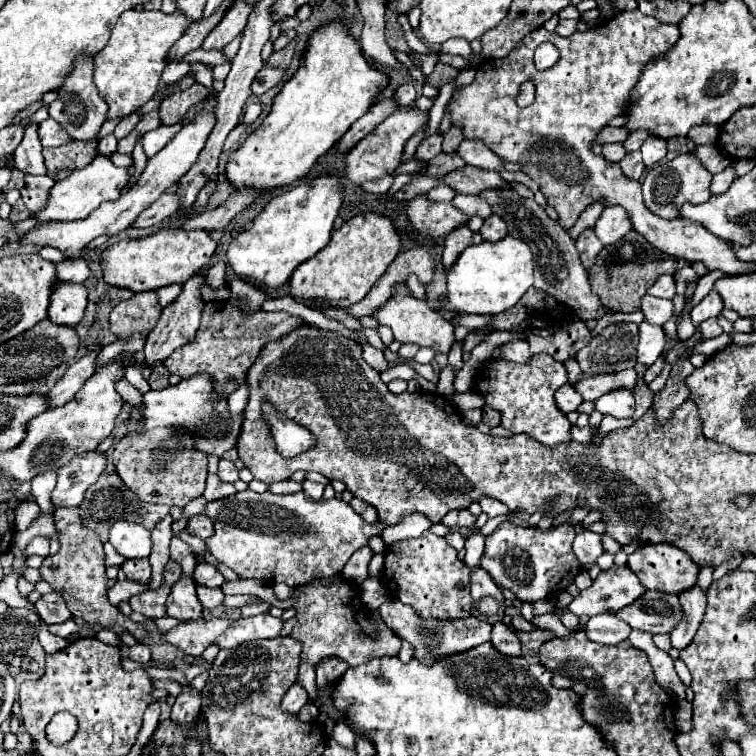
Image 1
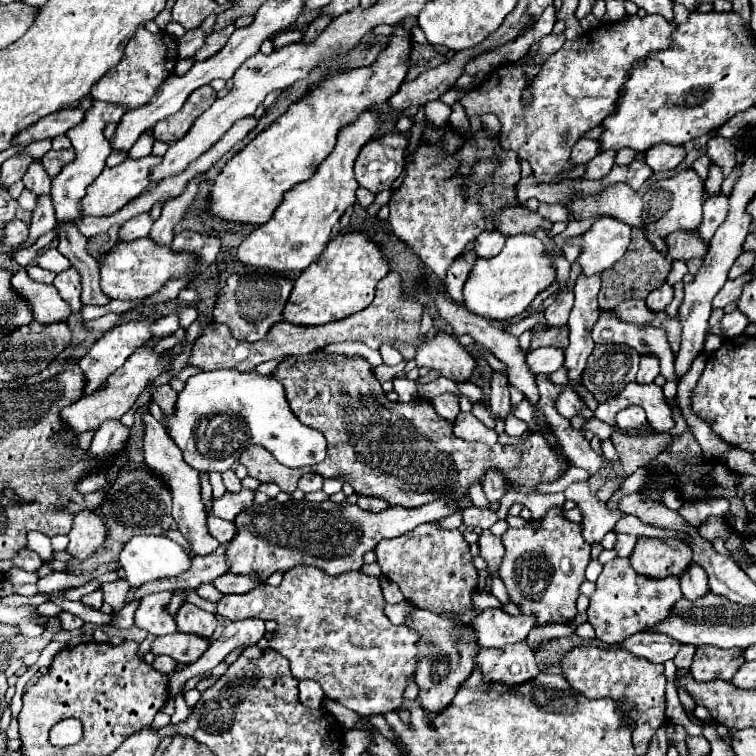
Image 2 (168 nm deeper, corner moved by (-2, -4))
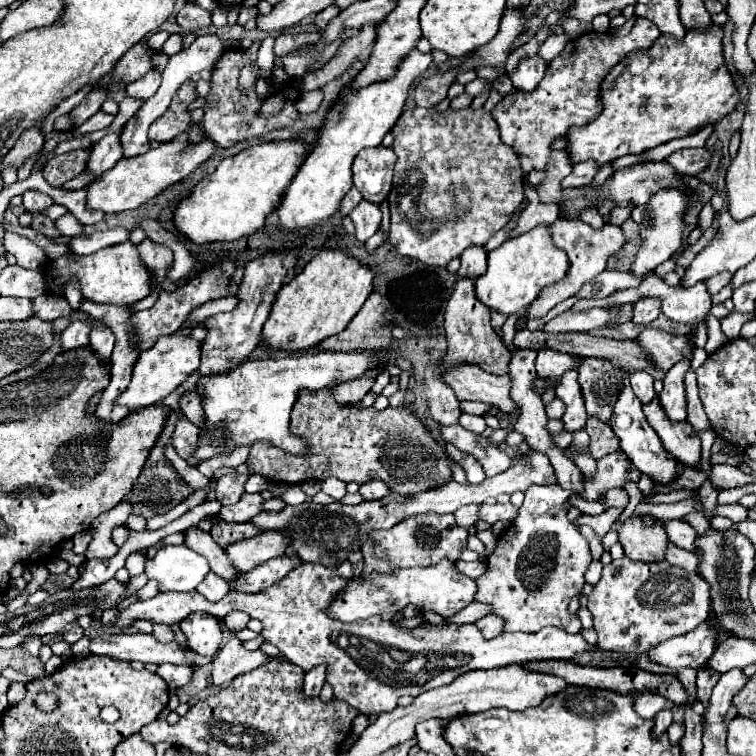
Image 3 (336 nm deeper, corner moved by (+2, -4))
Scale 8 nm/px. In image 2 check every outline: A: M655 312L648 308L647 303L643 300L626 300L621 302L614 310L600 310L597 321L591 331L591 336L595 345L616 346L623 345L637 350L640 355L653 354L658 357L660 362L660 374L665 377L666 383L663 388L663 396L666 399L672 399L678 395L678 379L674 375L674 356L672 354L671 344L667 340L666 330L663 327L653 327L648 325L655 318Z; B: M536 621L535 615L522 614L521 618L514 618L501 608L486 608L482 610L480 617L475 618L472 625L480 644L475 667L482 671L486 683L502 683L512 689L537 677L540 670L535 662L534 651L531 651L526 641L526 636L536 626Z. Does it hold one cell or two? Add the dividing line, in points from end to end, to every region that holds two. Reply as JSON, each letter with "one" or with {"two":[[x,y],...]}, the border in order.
{"A":{"two":[[614,310],[622,320],[647,325]]},"B":{"two":[[525,640],[507,643],[504,646],[480,647]]}}

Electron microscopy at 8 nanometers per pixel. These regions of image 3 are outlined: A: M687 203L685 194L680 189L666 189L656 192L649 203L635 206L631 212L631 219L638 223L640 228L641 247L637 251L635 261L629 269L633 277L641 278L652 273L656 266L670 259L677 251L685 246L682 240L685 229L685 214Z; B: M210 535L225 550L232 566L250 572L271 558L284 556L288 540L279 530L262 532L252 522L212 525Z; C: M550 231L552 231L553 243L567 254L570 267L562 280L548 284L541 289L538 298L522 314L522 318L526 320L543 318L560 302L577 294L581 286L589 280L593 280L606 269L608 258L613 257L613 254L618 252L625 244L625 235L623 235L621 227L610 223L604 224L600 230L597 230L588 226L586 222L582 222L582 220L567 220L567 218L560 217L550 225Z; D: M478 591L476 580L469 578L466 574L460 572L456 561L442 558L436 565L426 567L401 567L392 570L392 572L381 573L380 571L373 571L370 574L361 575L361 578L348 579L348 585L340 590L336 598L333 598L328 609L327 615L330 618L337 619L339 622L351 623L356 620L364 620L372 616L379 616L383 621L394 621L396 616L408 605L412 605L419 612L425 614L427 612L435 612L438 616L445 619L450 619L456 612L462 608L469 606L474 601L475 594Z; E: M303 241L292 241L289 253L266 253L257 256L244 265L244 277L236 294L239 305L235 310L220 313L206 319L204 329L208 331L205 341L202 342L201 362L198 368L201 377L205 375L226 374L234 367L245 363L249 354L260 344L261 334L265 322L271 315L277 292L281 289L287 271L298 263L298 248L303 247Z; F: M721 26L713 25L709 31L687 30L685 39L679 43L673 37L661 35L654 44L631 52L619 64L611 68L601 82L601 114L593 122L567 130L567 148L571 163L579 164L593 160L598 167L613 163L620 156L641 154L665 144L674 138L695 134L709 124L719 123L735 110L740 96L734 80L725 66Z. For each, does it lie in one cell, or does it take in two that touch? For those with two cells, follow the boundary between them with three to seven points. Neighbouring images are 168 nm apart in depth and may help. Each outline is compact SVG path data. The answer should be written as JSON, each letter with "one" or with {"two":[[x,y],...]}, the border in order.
{"A":"one","B":{"two":[[262,532],[236,541],[223,548]]},"C":"one","D":"one","E":"one","F":"one"}

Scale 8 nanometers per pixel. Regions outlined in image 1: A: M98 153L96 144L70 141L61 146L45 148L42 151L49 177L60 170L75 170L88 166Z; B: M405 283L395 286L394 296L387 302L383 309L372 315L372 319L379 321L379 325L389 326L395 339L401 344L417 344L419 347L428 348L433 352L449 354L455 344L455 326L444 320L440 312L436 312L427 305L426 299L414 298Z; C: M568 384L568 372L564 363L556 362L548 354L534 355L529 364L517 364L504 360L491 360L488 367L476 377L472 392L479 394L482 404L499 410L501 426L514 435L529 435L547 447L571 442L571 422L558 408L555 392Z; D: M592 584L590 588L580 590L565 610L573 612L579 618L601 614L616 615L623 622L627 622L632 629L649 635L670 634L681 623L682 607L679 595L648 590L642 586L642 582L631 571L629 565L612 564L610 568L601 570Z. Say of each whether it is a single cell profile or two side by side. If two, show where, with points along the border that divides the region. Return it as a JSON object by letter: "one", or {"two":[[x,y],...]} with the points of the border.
{"A":"one","B":"one","C":"one","D":{"two":[[648,591],[632,603],[616,615]]}}

